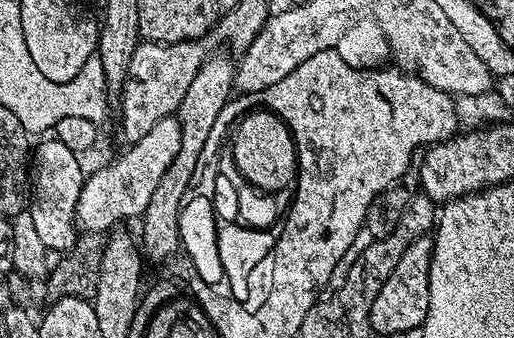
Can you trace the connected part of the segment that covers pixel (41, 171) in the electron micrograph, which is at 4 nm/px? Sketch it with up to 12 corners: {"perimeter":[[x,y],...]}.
{"perimeter":[[53,136],[32,150],[28,213],[47,251],[74,247],[79,155]]}

